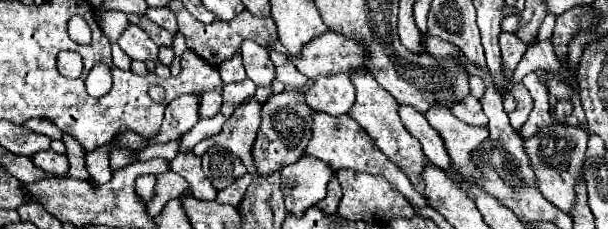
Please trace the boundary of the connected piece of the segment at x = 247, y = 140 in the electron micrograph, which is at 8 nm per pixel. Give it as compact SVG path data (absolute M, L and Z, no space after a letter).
M249 99L247 103L243 103L243 107L239 107L239 111L235 111L235 115L231 115L225 121L223 131L227 131L227 137L223 133L209 137L209 139L197 143L193 147L193 153L197 157L201 157L207 151L207 147L211 147L211 145L229 145L229 147L239 145L239 159L247 167L247 173L257 177L259 173L253 163L251 149L253 149L253 141L259 131L259 123L261 123L261 105L255 99Z

